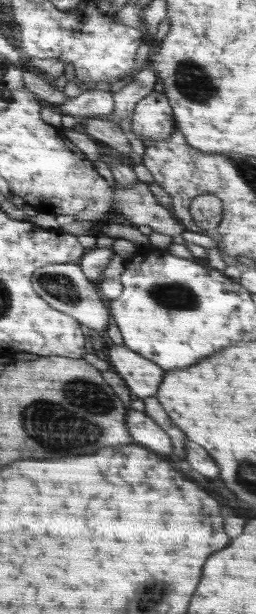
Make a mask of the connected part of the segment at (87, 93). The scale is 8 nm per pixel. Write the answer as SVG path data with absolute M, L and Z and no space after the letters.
M94 86L83 88L80 95L68 98L56 108L65 115L72 115L83 122L91 115L106 117L114 110L114 94L111 91L97 90Z

